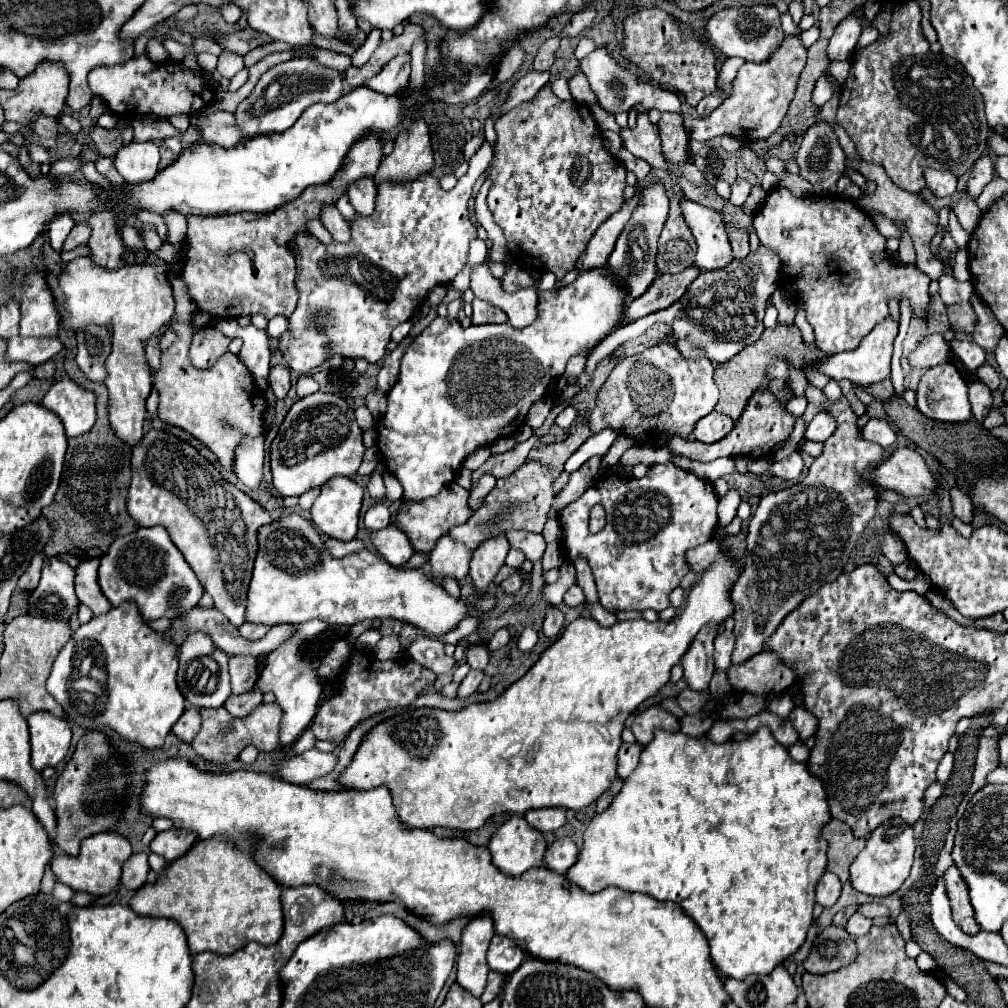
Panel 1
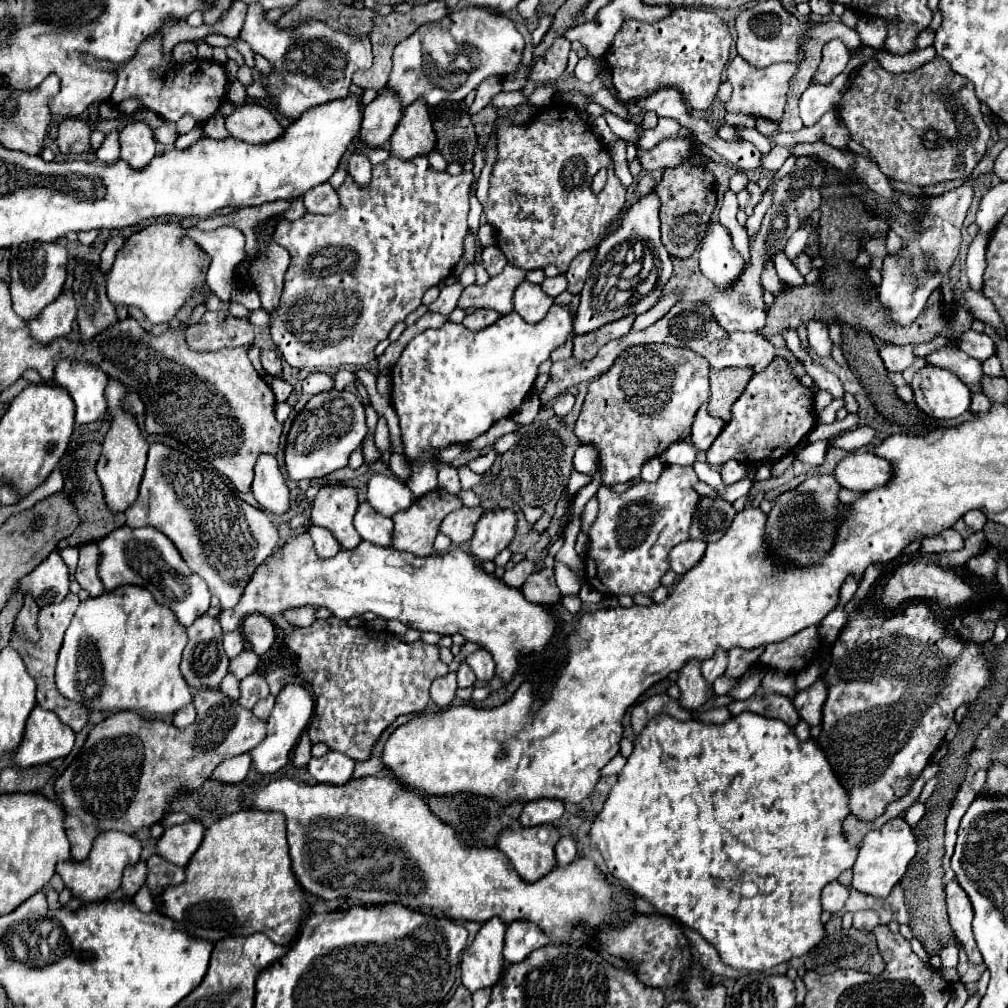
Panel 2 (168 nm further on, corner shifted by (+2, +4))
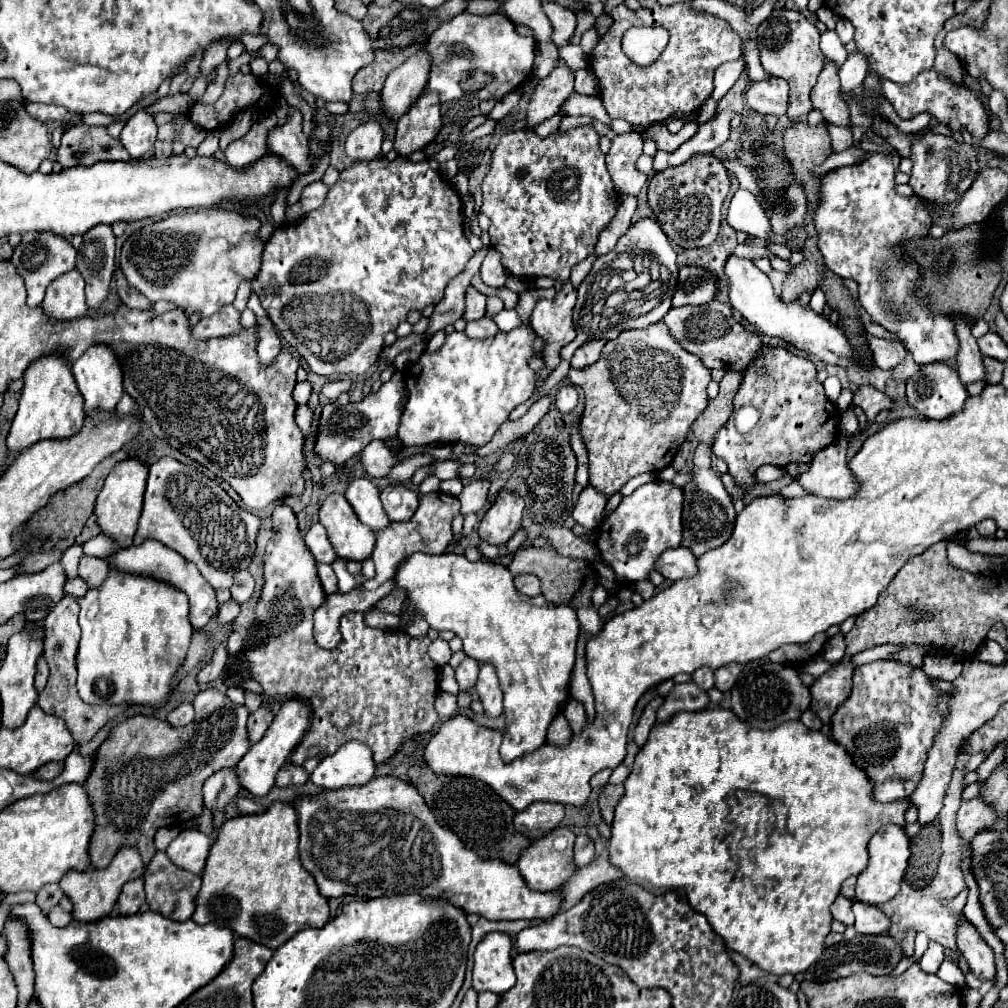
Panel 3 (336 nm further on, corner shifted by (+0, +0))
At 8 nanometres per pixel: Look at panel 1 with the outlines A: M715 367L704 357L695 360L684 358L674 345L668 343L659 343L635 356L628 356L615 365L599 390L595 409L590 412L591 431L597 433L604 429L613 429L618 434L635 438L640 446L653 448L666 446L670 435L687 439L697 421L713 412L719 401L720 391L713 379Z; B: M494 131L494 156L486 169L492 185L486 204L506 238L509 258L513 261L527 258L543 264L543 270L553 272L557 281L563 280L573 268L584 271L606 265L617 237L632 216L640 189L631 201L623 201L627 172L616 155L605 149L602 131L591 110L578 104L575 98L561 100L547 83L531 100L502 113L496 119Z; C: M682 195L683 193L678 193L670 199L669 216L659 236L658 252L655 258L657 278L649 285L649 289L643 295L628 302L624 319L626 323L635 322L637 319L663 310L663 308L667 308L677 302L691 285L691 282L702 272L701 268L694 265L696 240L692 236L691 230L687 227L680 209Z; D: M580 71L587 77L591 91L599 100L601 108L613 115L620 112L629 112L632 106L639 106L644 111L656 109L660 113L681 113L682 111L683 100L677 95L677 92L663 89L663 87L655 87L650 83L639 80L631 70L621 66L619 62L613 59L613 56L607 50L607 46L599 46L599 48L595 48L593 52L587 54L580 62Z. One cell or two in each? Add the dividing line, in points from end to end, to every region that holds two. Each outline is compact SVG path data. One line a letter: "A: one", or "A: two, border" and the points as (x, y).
A: one
B: two, border (624, 201), (617, 211), (598, 226), (578, 257), (575, 264), (576, 267)
C: two, border (693, 264), (691, 263), (680, 272), (658, 275)
D: one

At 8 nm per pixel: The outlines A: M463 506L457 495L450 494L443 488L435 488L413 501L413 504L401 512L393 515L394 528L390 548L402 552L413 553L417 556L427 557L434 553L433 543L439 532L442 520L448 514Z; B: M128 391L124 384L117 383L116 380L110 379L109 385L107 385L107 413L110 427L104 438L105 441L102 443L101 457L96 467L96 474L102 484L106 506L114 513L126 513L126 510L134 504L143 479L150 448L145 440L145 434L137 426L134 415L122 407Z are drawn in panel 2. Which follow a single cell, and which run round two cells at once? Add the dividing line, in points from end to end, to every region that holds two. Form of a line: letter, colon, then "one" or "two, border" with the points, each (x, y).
A: one
B: one

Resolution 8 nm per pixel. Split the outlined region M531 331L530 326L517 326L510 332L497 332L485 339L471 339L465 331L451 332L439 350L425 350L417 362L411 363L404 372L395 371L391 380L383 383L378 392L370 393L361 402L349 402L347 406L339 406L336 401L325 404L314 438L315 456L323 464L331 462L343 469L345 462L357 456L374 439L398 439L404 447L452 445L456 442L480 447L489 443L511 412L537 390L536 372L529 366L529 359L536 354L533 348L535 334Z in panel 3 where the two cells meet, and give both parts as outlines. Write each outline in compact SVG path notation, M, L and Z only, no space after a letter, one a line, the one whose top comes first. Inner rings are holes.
M517 326L510 332L497 332L485 339L471 339L465 331L451 332L439 350L425 350L417 362L404 370L408 397L398 430L401 444L410 447L464 442L480 447L489 443L511 412L537 390L536 372L529 366L529 359L536 354L533 348L535 334L531 331L530 326Z
M395 371L391 380L383 383L378 392L370 393L361 402L349 402L347 406L339 406L336 401L325 404L319 416L317 435L314 438L315 456L323 464L331 462L338 469L343 469L345 462L357 456L374 439L379 441L398 439L400 419L407 397L404 372Z

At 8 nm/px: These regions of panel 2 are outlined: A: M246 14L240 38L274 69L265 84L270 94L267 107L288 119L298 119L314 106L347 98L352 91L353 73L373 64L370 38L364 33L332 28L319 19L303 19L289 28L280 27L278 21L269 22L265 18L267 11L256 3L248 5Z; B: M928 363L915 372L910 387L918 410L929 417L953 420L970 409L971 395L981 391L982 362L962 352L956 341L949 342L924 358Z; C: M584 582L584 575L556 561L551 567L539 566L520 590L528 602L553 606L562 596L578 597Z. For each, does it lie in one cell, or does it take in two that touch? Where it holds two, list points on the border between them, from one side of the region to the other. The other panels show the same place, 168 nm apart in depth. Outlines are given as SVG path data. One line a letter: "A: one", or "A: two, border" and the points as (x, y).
A: one
B: two, border (927, 363), (952, 371), (971, 393)
C: two, border (554, 566), (555, 585), (562, 595)

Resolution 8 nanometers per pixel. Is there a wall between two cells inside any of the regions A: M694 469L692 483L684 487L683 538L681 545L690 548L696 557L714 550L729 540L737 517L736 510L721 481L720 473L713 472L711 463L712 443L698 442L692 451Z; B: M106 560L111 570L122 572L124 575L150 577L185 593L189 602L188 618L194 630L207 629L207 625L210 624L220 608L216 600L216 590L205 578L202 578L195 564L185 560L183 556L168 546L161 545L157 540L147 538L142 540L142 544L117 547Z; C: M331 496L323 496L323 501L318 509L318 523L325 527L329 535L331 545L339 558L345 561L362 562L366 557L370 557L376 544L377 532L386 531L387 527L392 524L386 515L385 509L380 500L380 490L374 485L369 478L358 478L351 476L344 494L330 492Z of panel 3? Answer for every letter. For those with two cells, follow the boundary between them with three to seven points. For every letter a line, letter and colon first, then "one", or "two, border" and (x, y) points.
A: one
B: one
C: two, border (344, 494), (356, 517), (375, 535)

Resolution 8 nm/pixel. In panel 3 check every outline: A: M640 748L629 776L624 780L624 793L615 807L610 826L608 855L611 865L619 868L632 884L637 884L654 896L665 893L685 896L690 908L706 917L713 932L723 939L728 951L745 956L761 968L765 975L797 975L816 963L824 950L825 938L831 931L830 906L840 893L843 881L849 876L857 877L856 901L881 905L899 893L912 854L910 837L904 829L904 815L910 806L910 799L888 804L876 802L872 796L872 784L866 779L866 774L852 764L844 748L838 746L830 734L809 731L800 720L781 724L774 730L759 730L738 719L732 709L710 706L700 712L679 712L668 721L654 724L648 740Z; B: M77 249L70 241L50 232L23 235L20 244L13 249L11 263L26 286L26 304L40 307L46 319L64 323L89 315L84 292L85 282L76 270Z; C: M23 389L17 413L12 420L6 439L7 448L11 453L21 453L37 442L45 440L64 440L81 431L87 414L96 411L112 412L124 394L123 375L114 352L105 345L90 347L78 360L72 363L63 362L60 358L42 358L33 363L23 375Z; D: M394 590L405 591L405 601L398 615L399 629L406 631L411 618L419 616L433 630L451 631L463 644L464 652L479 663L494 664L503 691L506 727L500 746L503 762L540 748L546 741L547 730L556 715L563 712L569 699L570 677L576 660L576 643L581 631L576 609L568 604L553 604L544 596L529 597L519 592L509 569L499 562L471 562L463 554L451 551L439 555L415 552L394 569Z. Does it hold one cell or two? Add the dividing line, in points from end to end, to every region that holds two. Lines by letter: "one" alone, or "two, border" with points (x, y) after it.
A: two, border (903, 827), (897, 823), (887, 823), (870, 838), (867, 843), (866, 866), (857, 877)
B: two, border (75, 269), (73, 268), (59, 275), (46, 288), (44, 298), (39, 304), (40, 306)
C: two, border (70, 363), (69, 370), (80, 393), (82, 408), (87, 413)
D: one

